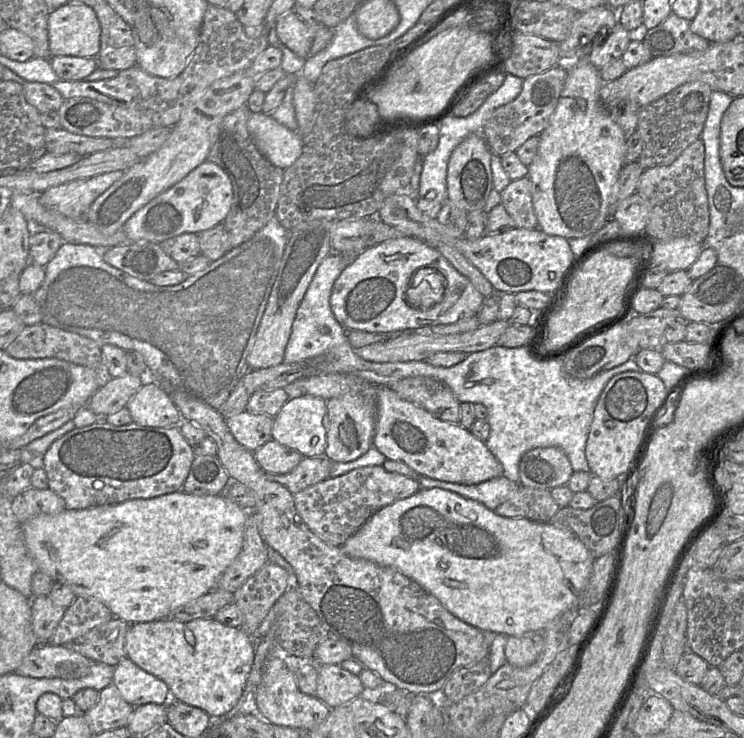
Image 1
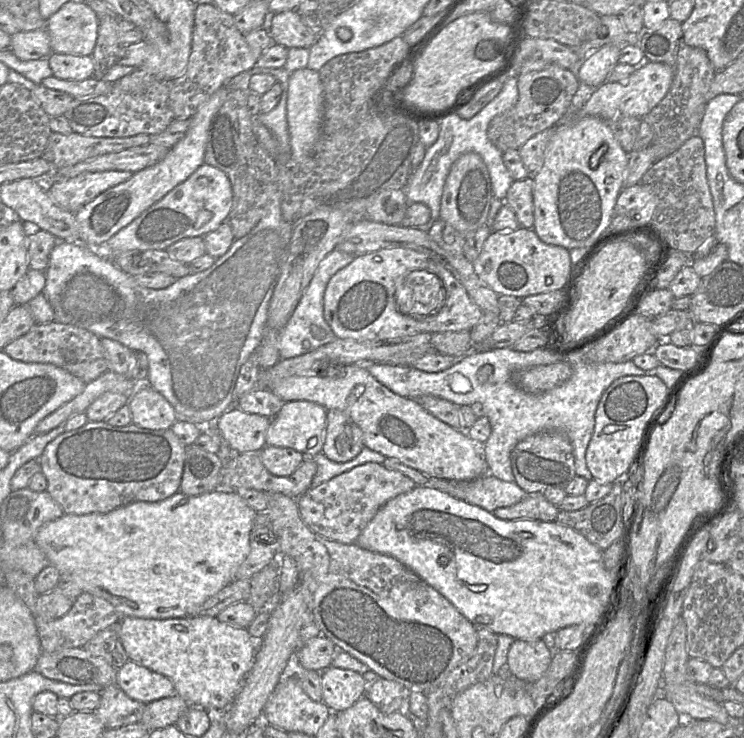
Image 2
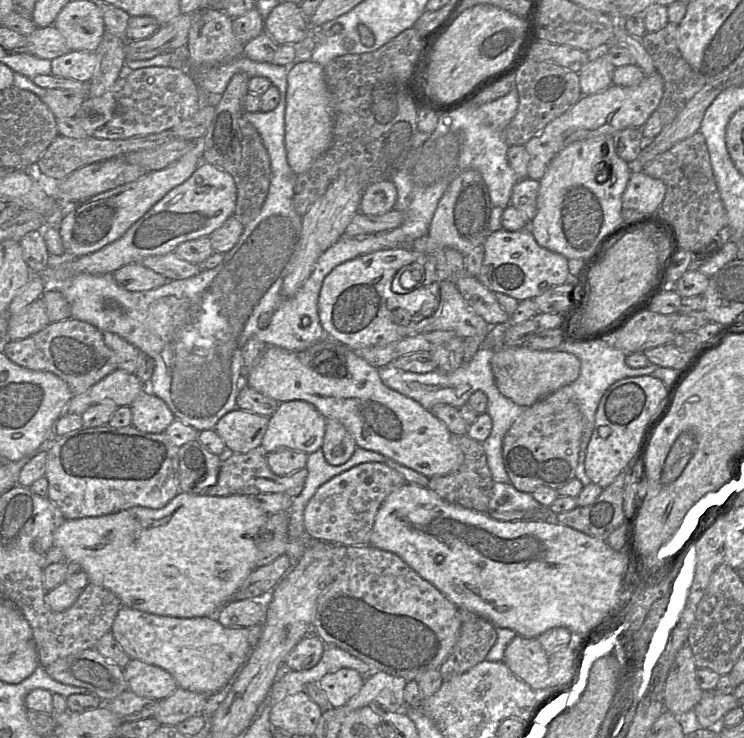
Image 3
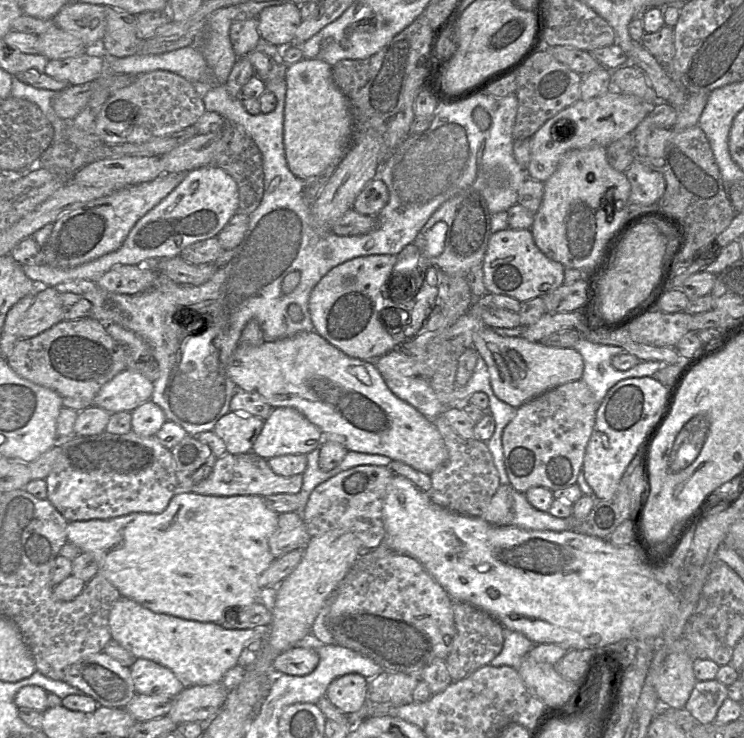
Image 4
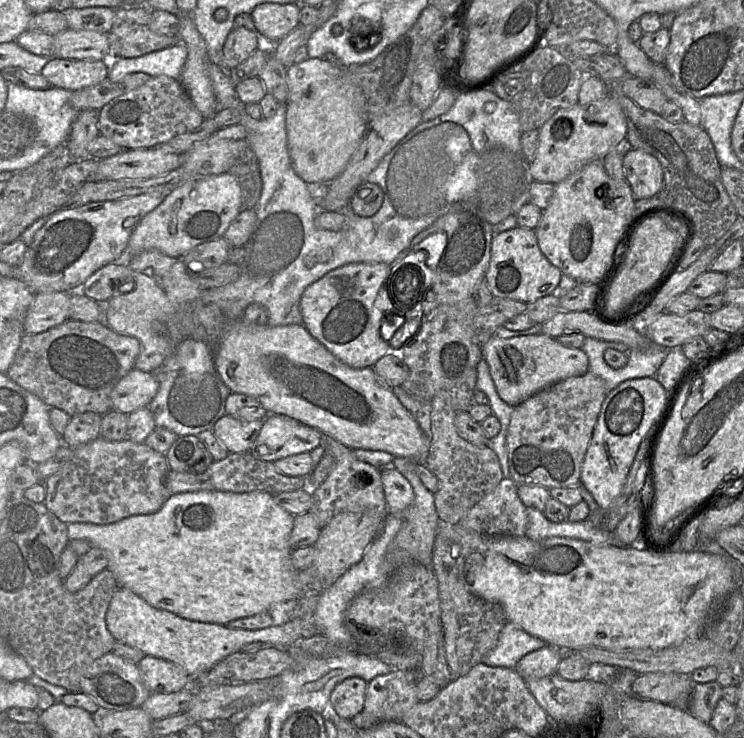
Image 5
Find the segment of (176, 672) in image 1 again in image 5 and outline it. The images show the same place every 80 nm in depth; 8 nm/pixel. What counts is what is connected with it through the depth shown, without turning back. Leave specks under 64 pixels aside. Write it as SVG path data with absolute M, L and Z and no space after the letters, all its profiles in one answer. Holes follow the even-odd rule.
M118 587L107 613L106 626L117 642L124 643L180 666L190 677L204 673L241 647L253 642L276 648L291 647L304 638L319 634L311 618L295 618L282 625L260 630L231 629L226 625L204 623L182 618L167 610L157 609L128 588Z

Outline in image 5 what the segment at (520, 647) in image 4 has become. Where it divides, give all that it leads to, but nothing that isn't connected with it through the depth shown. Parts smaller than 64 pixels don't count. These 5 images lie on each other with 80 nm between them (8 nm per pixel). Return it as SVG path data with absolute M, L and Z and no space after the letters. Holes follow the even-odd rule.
M507 621L499 633L496 647L482 658L481 663L492 667L514 668L526 654L545 646L549 644Z

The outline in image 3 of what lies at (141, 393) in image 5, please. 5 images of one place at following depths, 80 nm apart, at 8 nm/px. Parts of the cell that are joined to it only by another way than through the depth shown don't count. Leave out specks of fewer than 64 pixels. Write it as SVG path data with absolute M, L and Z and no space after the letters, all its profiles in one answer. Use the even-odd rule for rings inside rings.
M116 369L86 392L73 396L64 413L82 415L90 406L103 400L112 400L118 407L130 406L146 389L135 374Z

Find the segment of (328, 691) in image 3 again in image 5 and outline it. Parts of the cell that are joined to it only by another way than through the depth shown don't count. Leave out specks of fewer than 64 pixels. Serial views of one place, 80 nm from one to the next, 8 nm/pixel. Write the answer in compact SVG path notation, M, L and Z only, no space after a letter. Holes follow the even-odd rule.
M350 677L340 682L330 695L330 708L340 717L351 720L364 707L367 682Z

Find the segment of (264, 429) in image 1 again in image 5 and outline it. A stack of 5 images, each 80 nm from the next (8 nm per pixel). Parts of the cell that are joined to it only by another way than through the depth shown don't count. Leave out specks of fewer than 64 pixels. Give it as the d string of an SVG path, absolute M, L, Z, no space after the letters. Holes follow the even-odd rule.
M224 415L214 424L212 430L229 453L247 452L256 440L263 420L244 421Z

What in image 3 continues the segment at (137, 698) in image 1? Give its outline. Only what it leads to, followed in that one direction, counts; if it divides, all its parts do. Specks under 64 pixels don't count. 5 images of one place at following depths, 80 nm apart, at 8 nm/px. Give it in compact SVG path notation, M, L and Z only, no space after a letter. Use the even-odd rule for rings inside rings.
M130 660L123 671L128 691L137 696L163 700L179 688L169 672L139 660Z

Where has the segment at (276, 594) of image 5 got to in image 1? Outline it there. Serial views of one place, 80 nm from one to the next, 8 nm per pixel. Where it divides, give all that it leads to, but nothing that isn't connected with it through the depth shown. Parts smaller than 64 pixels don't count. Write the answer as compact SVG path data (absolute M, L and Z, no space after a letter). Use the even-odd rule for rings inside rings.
M182 490L153 498L131 499L112 505L94 506L81 510L67 510L55 515L39 515L21 524L27 549L35 561L38 571L51 577L54 582L67 585L76 597L92 597L109 608L115 618L129 624L167 619L172 611L207 594L215 589L217 580L225 569L240 554L243 546L243 531L247 511L228 500L221 493L218 495L188 494Z

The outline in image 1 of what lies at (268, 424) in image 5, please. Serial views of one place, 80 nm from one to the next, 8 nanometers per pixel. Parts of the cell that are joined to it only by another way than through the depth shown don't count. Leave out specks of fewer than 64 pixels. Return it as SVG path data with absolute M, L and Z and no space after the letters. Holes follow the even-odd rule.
M316 396L289 398L273 417L271 439L298 451L303 457L323 456L326 448L327 400Z

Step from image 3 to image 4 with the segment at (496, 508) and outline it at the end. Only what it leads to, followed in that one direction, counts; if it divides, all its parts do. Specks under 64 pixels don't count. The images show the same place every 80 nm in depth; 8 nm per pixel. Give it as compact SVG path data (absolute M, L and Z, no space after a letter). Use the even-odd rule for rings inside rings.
M513 491L513 520L512 525L525 530L539 531L570 531L567 519L557 518L548 512L534 508L526 499L525 493Z

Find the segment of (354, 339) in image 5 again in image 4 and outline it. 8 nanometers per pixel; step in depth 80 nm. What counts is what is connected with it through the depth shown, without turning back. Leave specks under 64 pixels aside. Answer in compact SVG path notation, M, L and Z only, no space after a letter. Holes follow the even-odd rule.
M397 255L360 256L332 268L314 287L309 298L309 311L315 332L346 355L365 361L375 361L395 349L392 329L403 319L391 312L383 313L386 305L396 308L388 297L387 281L397 261Z

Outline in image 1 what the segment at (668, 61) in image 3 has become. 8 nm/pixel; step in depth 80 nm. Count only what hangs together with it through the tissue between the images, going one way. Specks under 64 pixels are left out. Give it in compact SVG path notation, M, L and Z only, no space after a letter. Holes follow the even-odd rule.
M673 12L658 26L649 29L642 42L652 58L705 51L710 45L708 40L691 31L689 20ZM687 82L658 100L640 107L636 131L644 141L644 147L637 162L643 170L672 164L690 144L700 139L712 92L711 87L704 82Z

